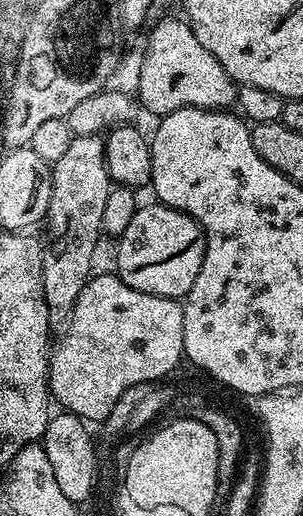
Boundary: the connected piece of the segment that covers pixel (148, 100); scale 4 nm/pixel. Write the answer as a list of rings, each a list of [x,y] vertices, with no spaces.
[[[168,17],[152,34],[148,37],[148,50],[144,53],[144,62],[140,65],[140,95],[138,94],[138,101],[141,106],[150,112],[156,113],[155,115],[163,115],[166,113],[173,113],[179,109],[185,109],[186,107],[198,107],[199,109],[219,109],[221,111],[227,110],[229,106],[235,102],[237,84],[232,78],[226,75],[226,71],[222,67],[222,63],[218,63],[218,59],[214,59],[214,55],[210,55],[210,51],[206,51],[206,47],[202,47],[202,43],[198,43],[198,35],[194,35],[191,25],[188,24],[187,20],[179,19],[175,21],[174,18]]]

